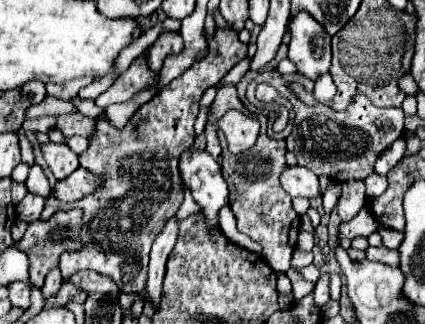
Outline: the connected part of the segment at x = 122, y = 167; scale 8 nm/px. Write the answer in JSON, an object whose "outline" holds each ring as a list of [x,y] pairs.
{"outline":[[[217,30],[215,38],[209,40],[207,56],[143,104],[123,130],[113,128],[105,116],[97,118],[97,132],[87,152],[79,156],[79,164],[93,174],[107,174],[107,180],[101,190],[73,204],[73,208],[83,210],[87,244],[83,256],[61,254],[59,268],[65,280],[77,270],[93,268],[113,278],[123,292],[141,294],[145,290],[151,244],[183,202],[183,182],[177,162],[179,154],[195,140],[193,124],[199,114],[199,98],[245,56],[247,44],[237,38],[235,30]]]}

